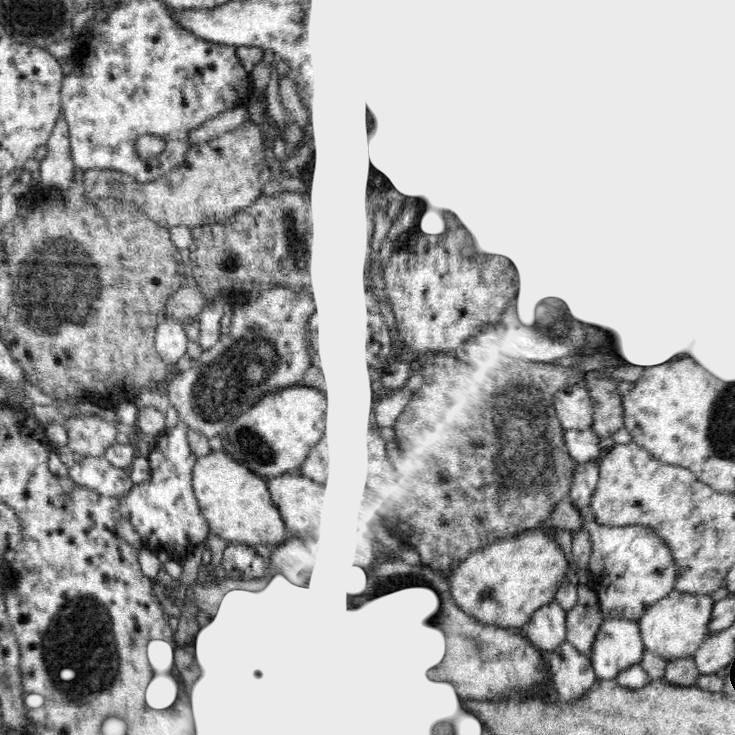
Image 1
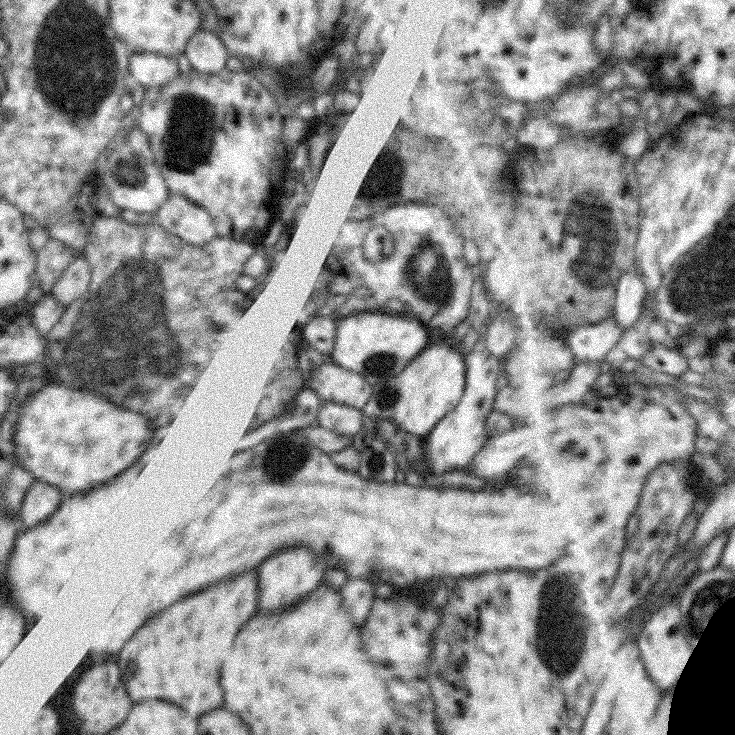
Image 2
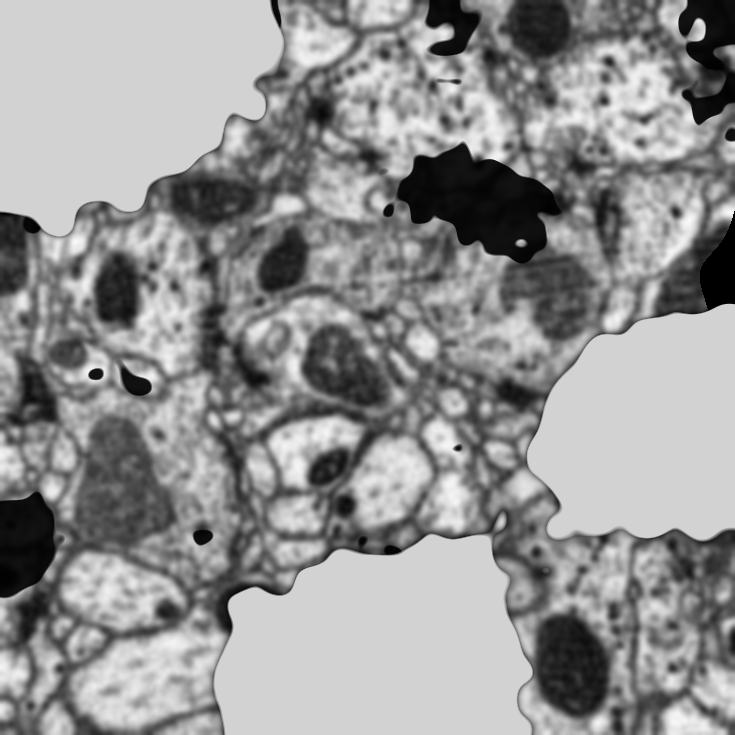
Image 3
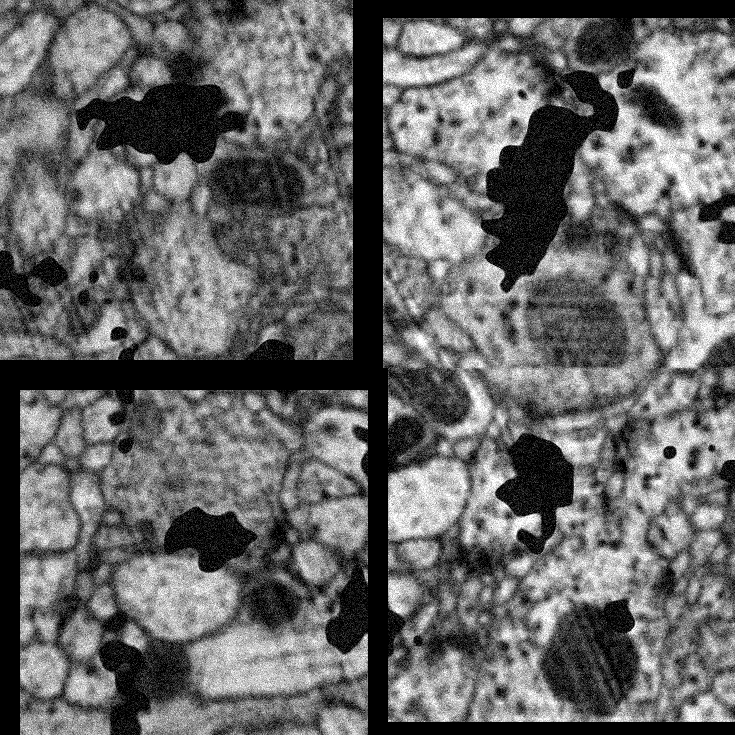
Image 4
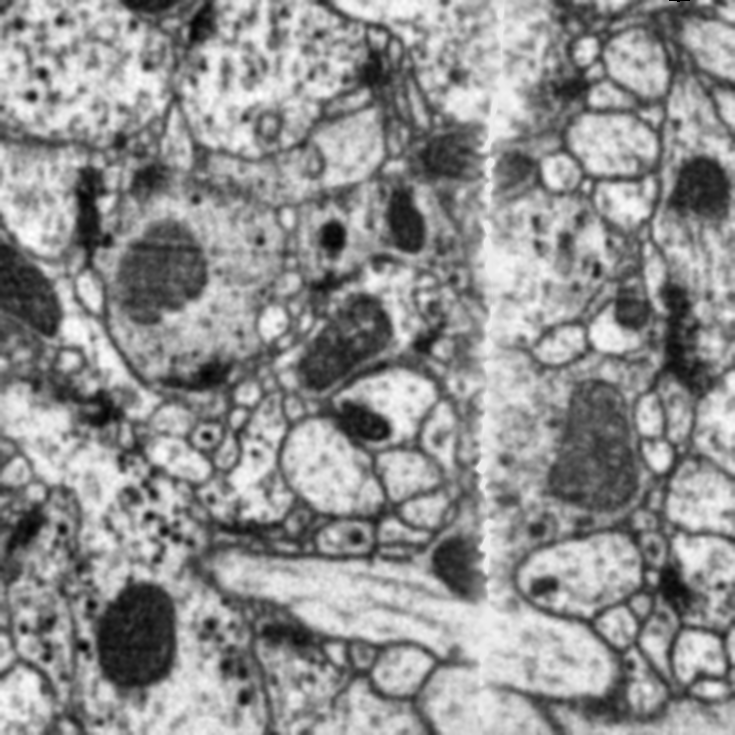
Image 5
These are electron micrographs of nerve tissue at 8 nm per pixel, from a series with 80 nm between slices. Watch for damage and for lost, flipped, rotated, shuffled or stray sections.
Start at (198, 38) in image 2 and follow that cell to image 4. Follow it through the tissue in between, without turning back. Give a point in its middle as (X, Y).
(175, 176)

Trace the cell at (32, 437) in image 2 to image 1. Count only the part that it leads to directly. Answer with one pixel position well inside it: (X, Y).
(507, 584)

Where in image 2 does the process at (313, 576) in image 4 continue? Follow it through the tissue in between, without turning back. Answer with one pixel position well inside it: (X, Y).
(334, 416)

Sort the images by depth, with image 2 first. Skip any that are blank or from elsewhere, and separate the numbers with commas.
2, 3, 5, 1, 4

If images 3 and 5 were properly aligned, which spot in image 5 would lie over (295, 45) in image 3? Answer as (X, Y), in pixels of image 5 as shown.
(403, 1)

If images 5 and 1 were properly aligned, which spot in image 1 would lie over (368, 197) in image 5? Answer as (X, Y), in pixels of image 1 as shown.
(258, 222)

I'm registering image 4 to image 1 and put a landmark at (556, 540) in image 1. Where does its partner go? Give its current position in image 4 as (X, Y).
(109, 560)

